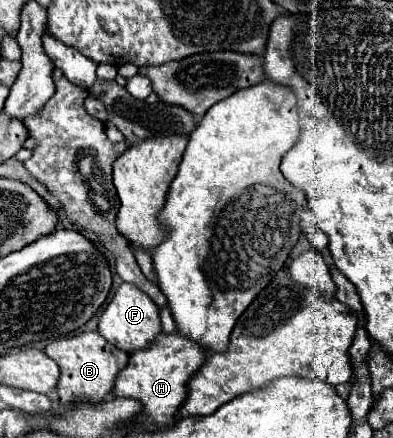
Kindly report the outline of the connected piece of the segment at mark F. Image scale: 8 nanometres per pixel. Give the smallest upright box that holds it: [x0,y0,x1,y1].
[99,283,161,353]

